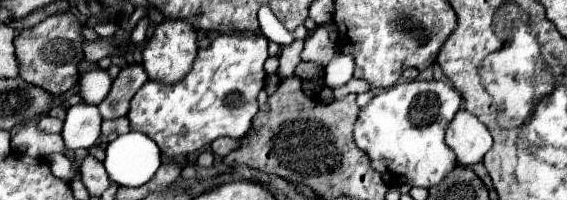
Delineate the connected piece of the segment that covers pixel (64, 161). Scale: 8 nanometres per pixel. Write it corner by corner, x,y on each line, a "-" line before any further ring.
56,153
56,155
46,157
46,163
50,165
50,171
52,171
56,177
62,177
62,179
66,179
66,181
72,181
72,179
74,179
74,175
70,173
72,161
70,161
64,153

